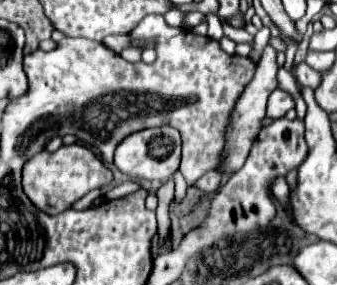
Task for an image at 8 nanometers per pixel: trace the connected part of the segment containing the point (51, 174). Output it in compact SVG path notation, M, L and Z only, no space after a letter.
M63 144L55 152L41 150L29 162L23 166L21 172L23 178L23 192L27 198L45 214L59 214L67 208L71 208L79 198L83 198L93 188L101 188L113 180L111 170L85 146L81 144Z

